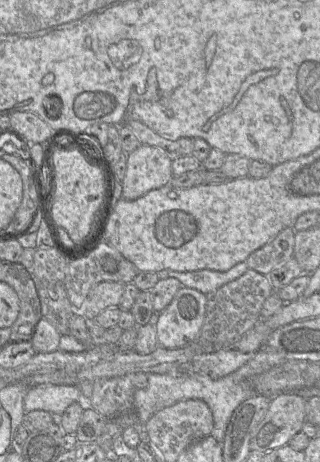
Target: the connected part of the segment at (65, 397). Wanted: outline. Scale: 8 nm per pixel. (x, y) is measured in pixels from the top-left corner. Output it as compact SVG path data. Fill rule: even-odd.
M42 384L27 389L23 405L25 412L44 410L60 417L74 402L80 399L77 385Z

